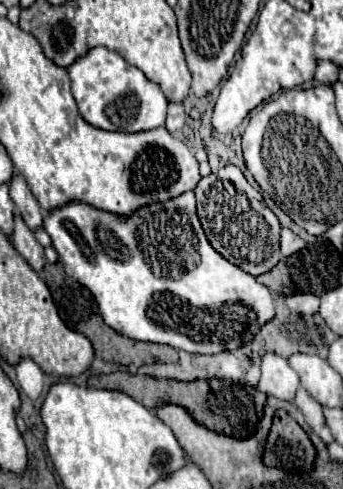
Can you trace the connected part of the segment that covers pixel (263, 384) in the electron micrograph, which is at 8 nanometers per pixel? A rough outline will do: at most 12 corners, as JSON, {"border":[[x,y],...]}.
{"border":[[276,352],[262,356],[258,390],[294,400],[298,374]]}

